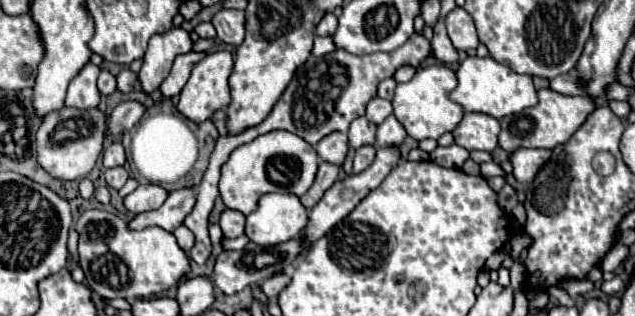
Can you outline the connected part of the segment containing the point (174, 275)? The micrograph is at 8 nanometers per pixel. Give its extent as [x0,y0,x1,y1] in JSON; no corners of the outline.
[74,209,190,299]

